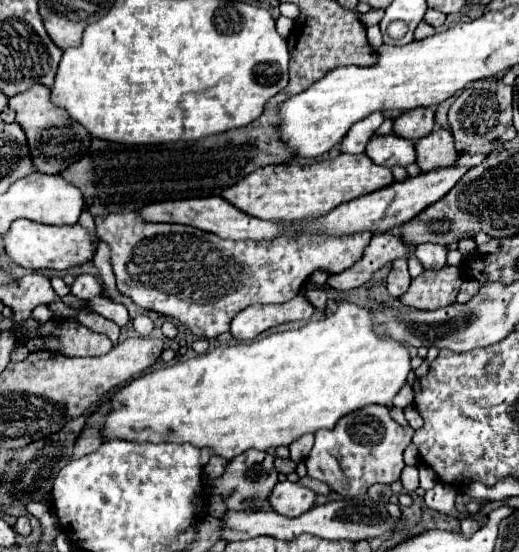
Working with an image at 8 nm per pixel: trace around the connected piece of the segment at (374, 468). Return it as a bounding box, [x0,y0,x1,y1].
[305,405,413,497]

